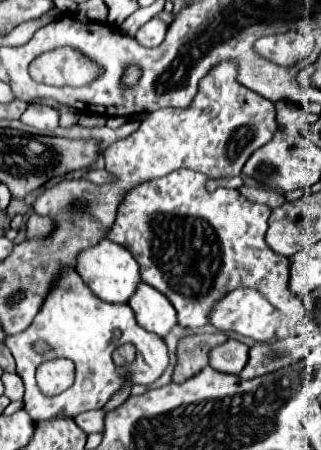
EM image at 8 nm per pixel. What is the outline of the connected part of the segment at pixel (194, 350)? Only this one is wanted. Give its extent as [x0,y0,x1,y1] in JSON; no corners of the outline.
[173,332,227,382]

